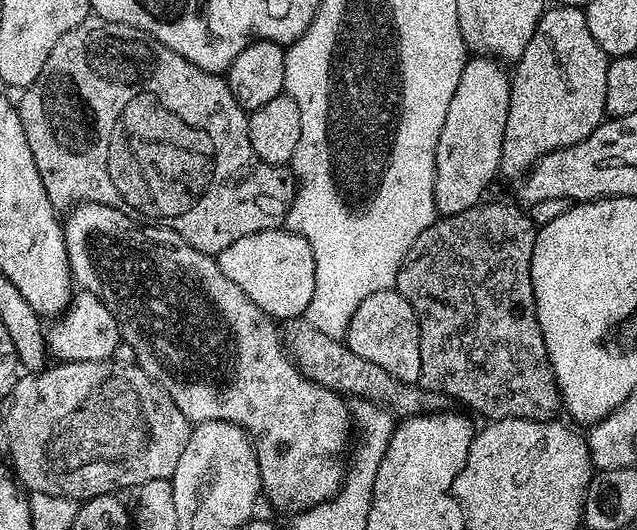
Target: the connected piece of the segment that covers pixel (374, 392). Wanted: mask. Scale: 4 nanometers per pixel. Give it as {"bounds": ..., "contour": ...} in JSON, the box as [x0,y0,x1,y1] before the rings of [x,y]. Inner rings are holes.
{"bounds":[281,317,449,420],"contour":[[[305,317],[282,320],[281,338],[287,354],[291,356],[299,372],[306,379],[320,383],[338,395],[350,397],[355,401],[364,399],[375,403],[400,420],[411,419],[414,415],[434,415],[436,411],[448,410],[449,400],[446,395],[433,393],[418,383],[397,381],[393,373],[385,373],[381,365],[373,365],[373,361],[357,357],[357,353],[348,349],[346,342],[321,333],[321,329],[314,327]]]}

